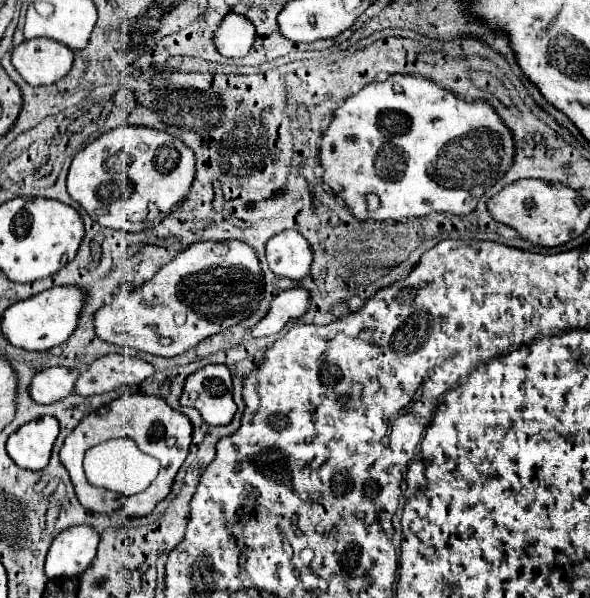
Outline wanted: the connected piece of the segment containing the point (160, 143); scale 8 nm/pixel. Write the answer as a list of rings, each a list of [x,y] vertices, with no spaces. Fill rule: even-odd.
[[[124,125],[100,135],[72,159],[68,193],[102,227],[138,233],[158,225],[188,195],[194,167],[194,153],[180,139],[154,129]]]

